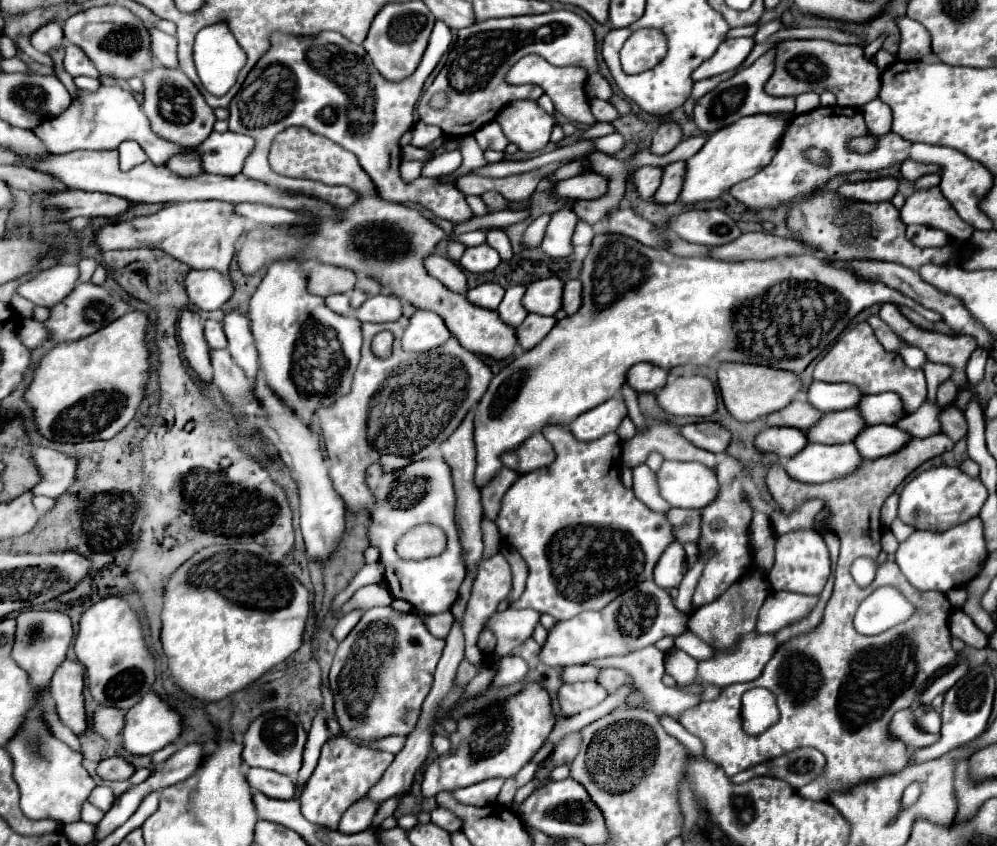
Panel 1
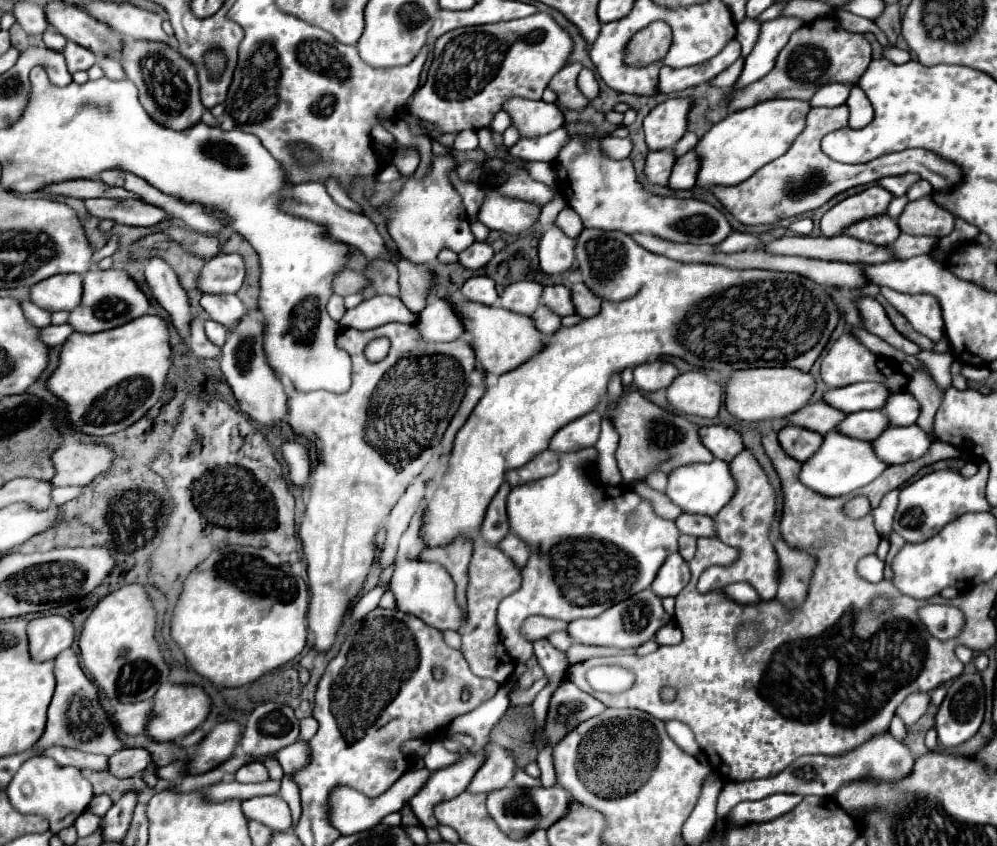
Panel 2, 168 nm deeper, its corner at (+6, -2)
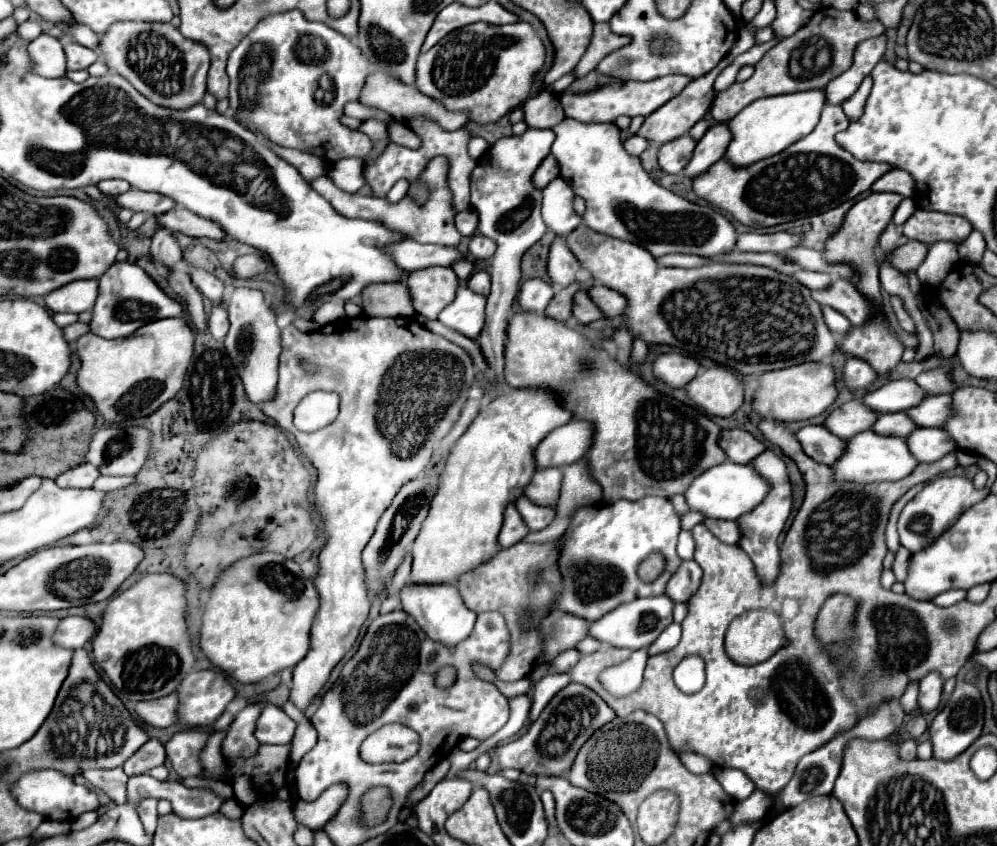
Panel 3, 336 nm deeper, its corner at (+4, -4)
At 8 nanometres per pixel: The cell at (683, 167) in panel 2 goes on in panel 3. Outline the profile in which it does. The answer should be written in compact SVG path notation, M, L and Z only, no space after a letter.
M718 123L718 125L710 127L706 131L706 135L698 141L694 157L690 159L690 163L684 169L686 175L696 177L696 175L704 173L712 163L722 159L724 147L728 147L728 139L732 139L732 135L728 135L728 123Z

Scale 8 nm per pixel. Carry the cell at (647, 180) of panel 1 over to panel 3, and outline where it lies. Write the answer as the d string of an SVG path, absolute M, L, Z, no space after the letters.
M684 135L680 139L674 139L672 143L664 143L658 153L658 163L666 173L680 173L688 161L692 159L696 141L690 135Z

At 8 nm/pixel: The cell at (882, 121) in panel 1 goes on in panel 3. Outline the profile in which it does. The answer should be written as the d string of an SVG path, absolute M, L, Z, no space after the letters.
M866 75L864 81L860 83L858 91L856 91L848 101L842 103L842 109L844 109L844 113L846 113L846 117L848 117L850 121L854 121L858 115L862 115L862 109L864 109L864 103L866 103L866 99L868 99L870 87L872 87L872 77Z

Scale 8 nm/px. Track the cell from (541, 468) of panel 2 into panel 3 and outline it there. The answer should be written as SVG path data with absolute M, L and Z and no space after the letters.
M556 467L538 469L530 485L524 489L524 495L538 505L556 507L560 497L560 485L562 485L562 469Z

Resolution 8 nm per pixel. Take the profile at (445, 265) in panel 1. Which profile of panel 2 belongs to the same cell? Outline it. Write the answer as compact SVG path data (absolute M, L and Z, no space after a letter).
M434 157L434 169L428 177L420 181L416 181L414 177L406 179L402 193L396 195L388 205L380 207L386 217L388 233L396 241L400 255L414 265L430 265L444 247L462 251L470 245L466 237L474 237L470 223L466 221L468 217L462 199L446 177L446 171L450 171L454 165L456 161L450 157Z

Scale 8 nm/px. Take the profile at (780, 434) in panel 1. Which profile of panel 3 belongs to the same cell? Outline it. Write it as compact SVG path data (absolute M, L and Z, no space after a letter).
M808 425L796 433L798 441L802 443L802 449L808 457L812 457L816 463L832 465L840 455L844 455L846 439L840 439L826 431L824 425Z

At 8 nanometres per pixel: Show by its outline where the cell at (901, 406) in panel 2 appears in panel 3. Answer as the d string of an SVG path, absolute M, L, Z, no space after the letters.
M932 395L924 399L918 407L910 409L908 415L920 425L920 427L942 427L944 419L952 415L952 395Z

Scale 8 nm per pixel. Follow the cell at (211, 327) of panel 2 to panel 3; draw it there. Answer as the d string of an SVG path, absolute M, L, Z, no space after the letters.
M218 303L212 307L212 313L210 313L210 321L208 321L208 327L210 327L210 333L214 335L214 339L224 339L226 333L228 333L228 311L226 311L226 305L224 303Z

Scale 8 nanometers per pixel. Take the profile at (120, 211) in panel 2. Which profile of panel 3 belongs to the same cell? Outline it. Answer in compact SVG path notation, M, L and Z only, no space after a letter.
M176 207L164 215L158 217L160 225L164 225L166 229L170 227L170 231L180 231L184 235L190 237L208 237L214 241L222 241L228 235L224 233L224 229L220 227L220 223L212 221L212 219L204 219L184 207Z

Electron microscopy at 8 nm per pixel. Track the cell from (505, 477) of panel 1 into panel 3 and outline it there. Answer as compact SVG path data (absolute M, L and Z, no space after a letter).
M514 503L508 505L506 515L504 515L504 525L502 525L502 531L500 531L500 537L498 537L500 545L502 545L502 547L512 547L514 543L522 541L524 535L528 535L528 533L530 533L530 529L528 529L526 523L522 521L522 517L520 517L520 513L516 511Z

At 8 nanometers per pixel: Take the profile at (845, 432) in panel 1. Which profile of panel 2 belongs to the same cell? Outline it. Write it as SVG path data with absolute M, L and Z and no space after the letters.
M858 411L850 413L844 421L838 423L838 433L846 433L846 437L858 437L862 441L872 441L886 427L886 415L882 411Z

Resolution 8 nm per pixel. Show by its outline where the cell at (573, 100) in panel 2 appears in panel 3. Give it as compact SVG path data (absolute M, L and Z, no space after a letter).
M594 23L590 45L588 45L584 57L580 59L580 63L576 65L576 75L586 75L586 73L592 71L606 55L610 55L612 51L620 49L624 43L628 43L628 37L618 37L618 35L614 35L608 23Z

